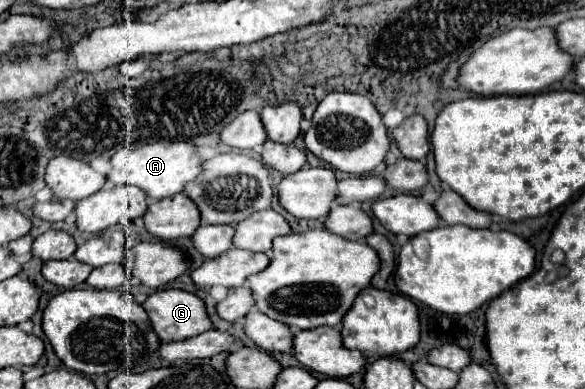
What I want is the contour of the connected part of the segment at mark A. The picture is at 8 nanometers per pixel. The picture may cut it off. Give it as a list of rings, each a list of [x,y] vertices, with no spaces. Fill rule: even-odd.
[[[158,141],[158,143],[142,143],[142,147],[124,147],[118,151],[112,159],[112,169],[106,175],[108,185],[134,185],[142,191],[146,191],[148,199],[158,201],[176,193],[182,193],[184,183],[198,177],[198,171],[202,171],[202,159],[194,155],[194,149],[190,143],[184,141]]]

